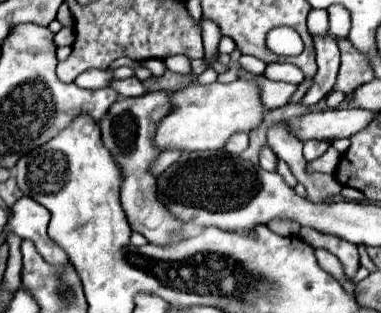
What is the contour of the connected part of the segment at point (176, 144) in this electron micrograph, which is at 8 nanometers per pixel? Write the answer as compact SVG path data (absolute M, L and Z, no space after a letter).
M234 80L230 84L214 82L208 86L190 84L170 96L172 108L160 120L154 136L160 150L220 150L232 134L254 130L266 114L260 110L260 92L256 92L256 84L248 84L246 80Z

